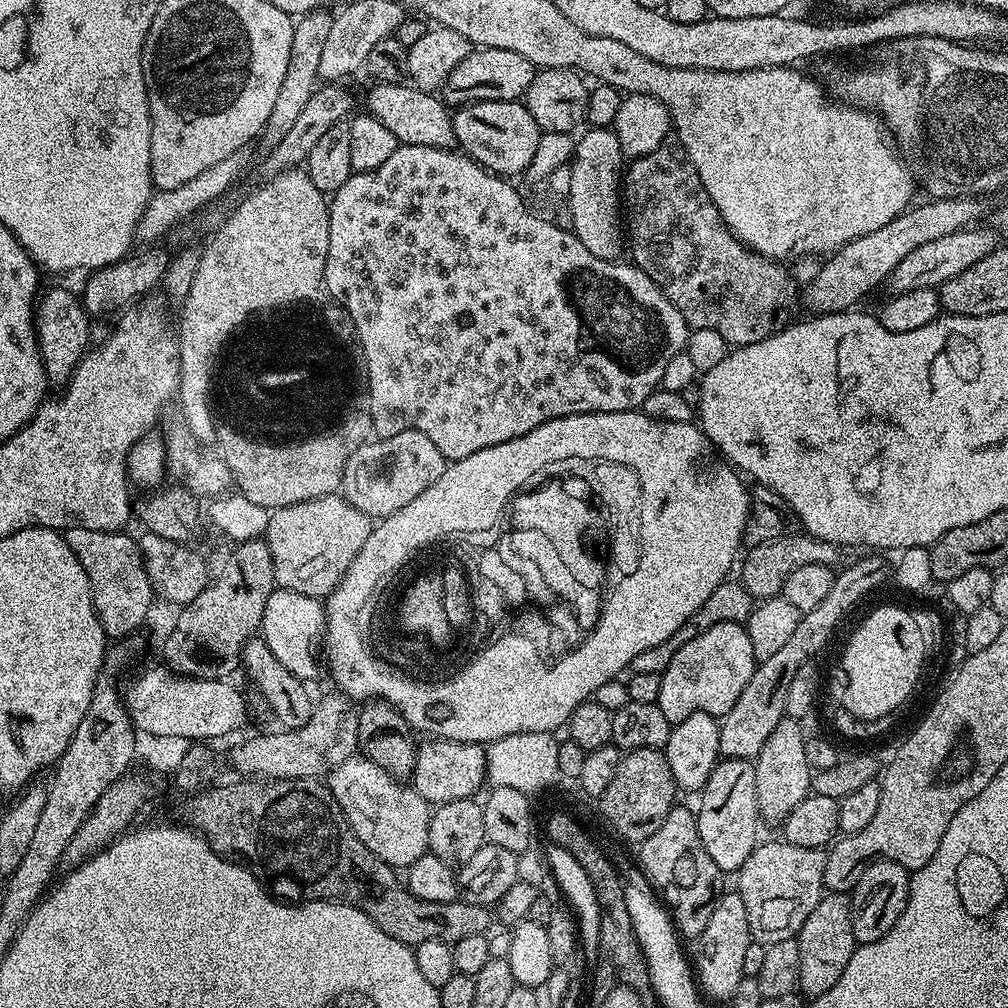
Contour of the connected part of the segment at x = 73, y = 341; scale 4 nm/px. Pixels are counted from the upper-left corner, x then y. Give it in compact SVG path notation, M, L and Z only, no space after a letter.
M46 288L39 293L36 301L36 341L48 383L53 389L60 390L67 385L76 365L85 352L89 351L88 335L92 328L88 325L90 317L84 311L81 297L77 293L75 296L68 288Z

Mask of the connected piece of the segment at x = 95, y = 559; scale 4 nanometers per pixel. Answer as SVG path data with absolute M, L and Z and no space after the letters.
M71 527L63 529L62 535L70 550L74 550L74 558L82 562L86 578L90 578L92 601L100 625L104 627L105 637L127 638L137 633L154 601L154 589L144 569L144 555L140 553L139 543L131 540L127 531L107 532Z

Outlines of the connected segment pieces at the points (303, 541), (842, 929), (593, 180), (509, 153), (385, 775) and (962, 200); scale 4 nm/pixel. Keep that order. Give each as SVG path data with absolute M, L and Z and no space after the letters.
M341 495L277 508L268 517L266 539L274 558L274 578L281 588L326 598L340 584L350 563L361 552L372 529L371 517L350 506Z
M828 892L821 896L818 906L810 910L810 918L802 926L800 935L795 937L800 954L799 991L805 997L815 998L826 994L838 978L842 978L842 970L846 970L846 962L858 947L854 938L854 926L851 922L851 895L847 892Z
M591 127L587 131L580 140L577 139L568 166L571 176L566 203L572 218L570 226L590 254L603 260L616 260L626 244L621 178L624 155L613 129Z
M520 100L459 105L452 112L452 125L456 144L483 168L505 178L516 178L519 172L527 173L530 162L534 162L534 153L542 135L538 122L534 122L528 108Z
M358 754L349 757L331 770L326 783L332 790L332 796L338 802L344 816L348 817L351 829L358 835L359 841L376 857L382 858L393 868L402 870L427 853L428 828L432 808L428 801L418 794L415 785L399 782L388 772L382 770L377 763Z
M959 196L958 198L935 198L927 201L929 204L917 203L909 207L898 218L894 218L886 226L874 230L870 234L862 234L857 240L851 240L846 246L842 246L837 252L831 253L823 261L824 264L816 272L816 277L808 284L808 289L803 289L802 300L808 303L809 313L823 314L825 312L846 312L857 307L856 304L867 292L872 292L880 283L887 281L892 275L894 266L906 258L913 250L918 250L918 246L926 246L926 242L937 238L943 238L946 234L954 234L959 228L966 228L977 223L976 220L984 212L985 201L979 196Z

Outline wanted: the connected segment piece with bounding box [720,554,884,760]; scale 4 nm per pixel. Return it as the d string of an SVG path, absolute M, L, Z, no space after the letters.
M864 554L861 560L853 562L849 568L836 572L834 586L830 594L814 606L814 610L801 615L794 634L791 635L779 651L770 658L759 661L750 674L750 682L738 694L738 702L720 720L720 755L729 760L752 760L762 750L762 746L774 734L780 721L785 719L786 690L790 690L790 681L794 678L798 666L809 663L828 644L828 639L836 632L836 623L863 598L872 592L884 580L884 560L880 554Z

